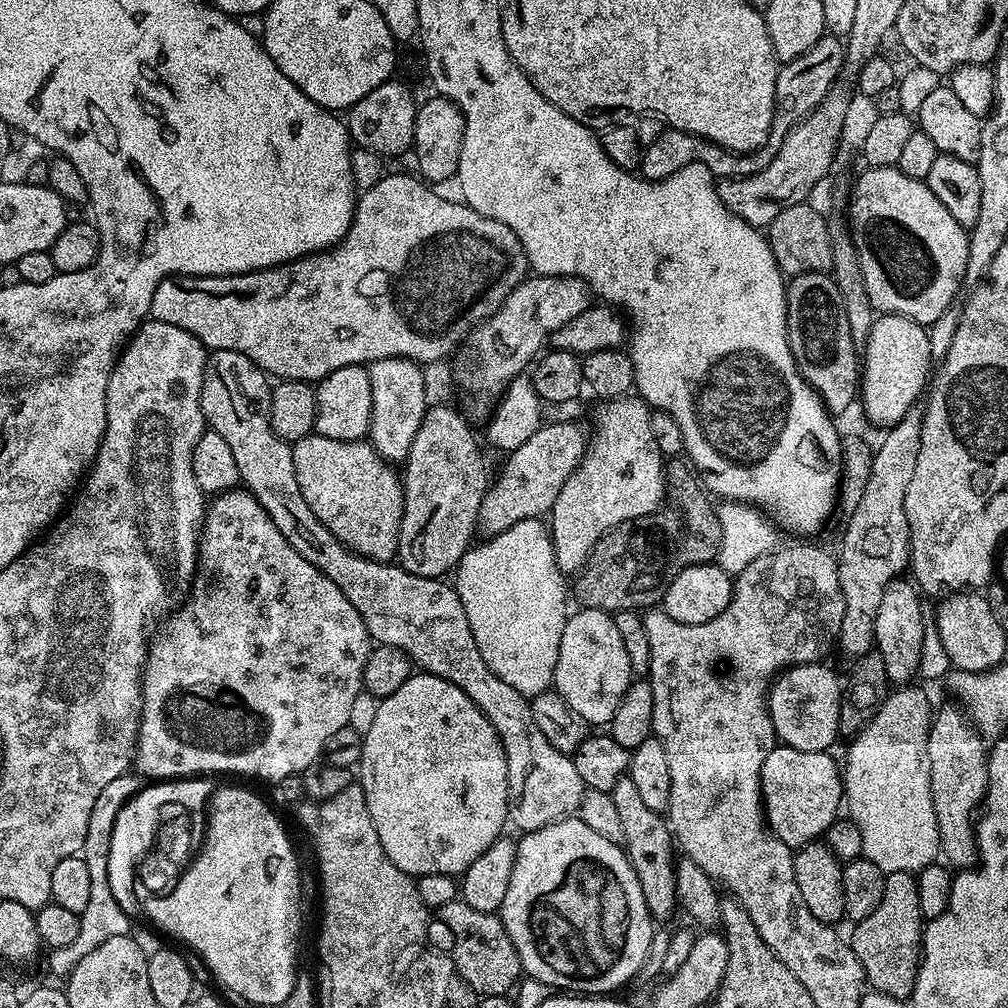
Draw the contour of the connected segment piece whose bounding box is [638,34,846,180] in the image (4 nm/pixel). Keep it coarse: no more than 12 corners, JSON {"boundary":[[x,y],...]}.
{"boundary":[[825,34],[776,73],[767,144],[737,154],[665,127],[639,175],[665,180],[704,164],[716,178],[759,177],[826,98],[846,44]]}

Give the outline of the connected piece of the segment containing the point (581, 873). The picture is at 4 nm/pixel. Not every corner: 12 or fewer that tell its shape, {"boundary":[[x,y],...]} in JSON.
{"boundary":[[523,833],[499,918],[525,973],[631,985],[654,931],[620,844]]}

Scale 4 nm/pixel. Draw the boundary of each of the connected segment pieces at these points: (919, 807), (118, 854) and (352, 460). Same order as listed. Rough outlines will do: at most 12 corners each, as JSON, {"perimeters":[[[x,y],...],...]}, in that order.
{"perimeters":[[[889,691],[842,766],[846,812],[878,870],[940,851],[934,704]],[[199,776],[147,785],[119,811],[107,877],[144,912],[137,869],[158,830],[195,855],[216,789]],[[367,439],[292,444],[306,506],[392,562],[404,486]]]}

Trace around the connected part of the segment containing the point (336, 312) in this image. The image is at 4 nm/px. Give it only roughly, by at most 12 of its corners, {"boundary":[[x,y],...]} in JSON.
{"boundary":[[423,179],[334,248],[168,276],[155,319],[280,380],[449,359],[530,269]]}

